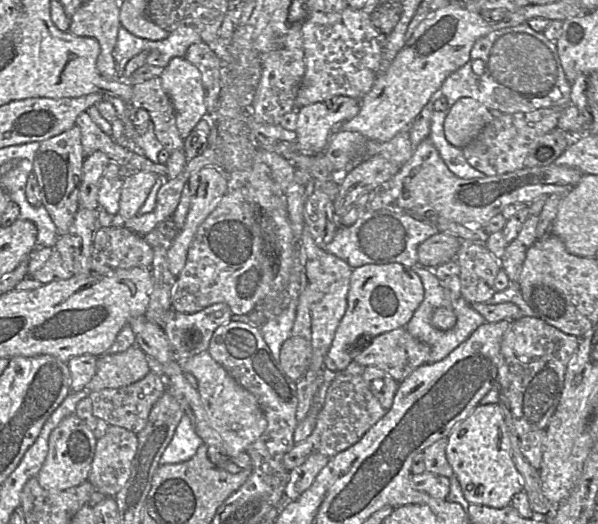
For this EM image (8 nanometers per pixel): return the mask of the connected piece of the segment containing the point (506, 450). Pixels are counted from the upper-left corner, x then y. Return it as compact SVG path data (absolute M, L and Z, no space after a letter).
M498 403L477 405L470 415L456 424L449 436L446 457L470 504L504 508L512 497L524 490L524 480L512 458L505 409Z

